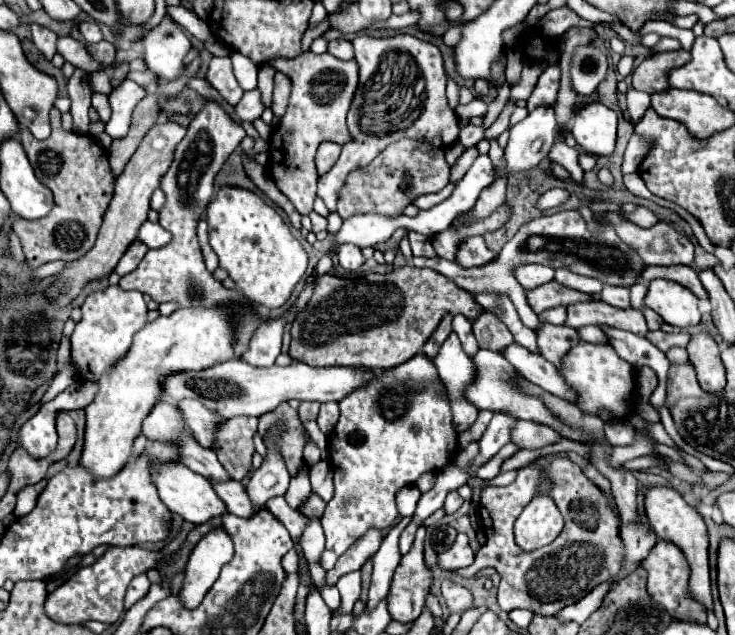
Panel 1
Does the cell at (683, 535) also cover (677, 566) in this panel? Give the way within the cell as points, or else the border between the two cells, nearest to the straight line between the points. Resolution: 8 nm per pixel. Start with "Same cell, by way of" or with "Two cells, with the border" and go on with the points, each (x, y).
Two cells, with the border (675, 545), (683, 552), (690, 569), (687, 585), (688, 596), (692, 599), (692, 602), (699, 603), (700, 606), (704, 607), (704, 610), (708, 611)

